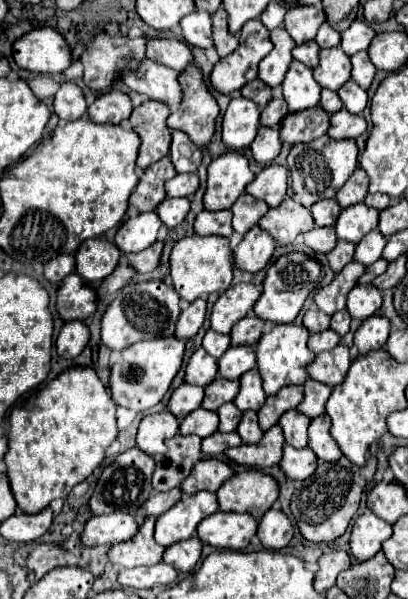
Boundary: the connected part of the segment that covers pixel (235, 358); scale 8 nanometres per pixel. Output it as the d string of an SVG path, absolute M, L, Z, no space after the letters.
M231 347L219 359L219 375L225 379L239 379L243 373L251 371L257 365L255 349L251 347Z

